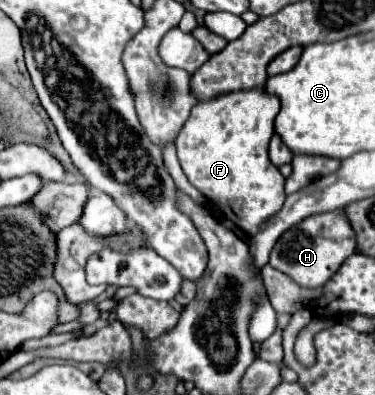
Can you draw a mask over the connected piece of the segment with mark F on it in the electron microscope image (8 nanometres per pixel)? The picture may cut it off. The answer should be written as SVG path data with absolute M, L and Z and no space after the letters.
M264 88L228 92L228 94L196 104L190 112L186 126L176 138L178 160L188 182L196 190L200 190L204 198L216 202L226 220L234 222L240 230L244 230L250 236L258 232L264 220L268 220L282 208L284 198L286 198L284 176L278 172L276 166L270 164L270 158L268 158L268 144L274 134L274 118L278 110L280 110L278 96L268 94Z

